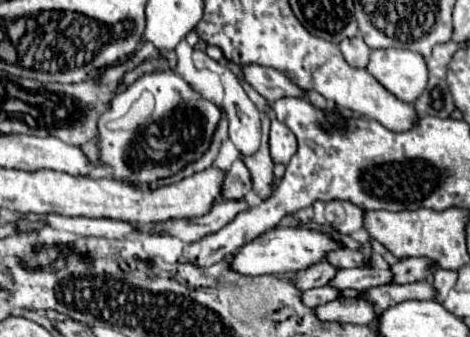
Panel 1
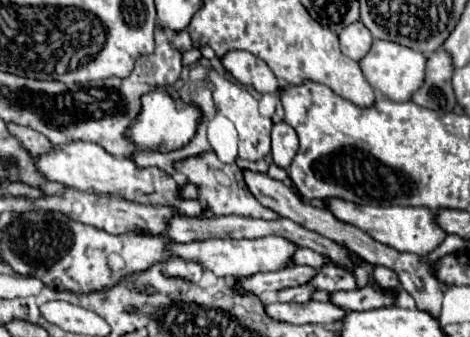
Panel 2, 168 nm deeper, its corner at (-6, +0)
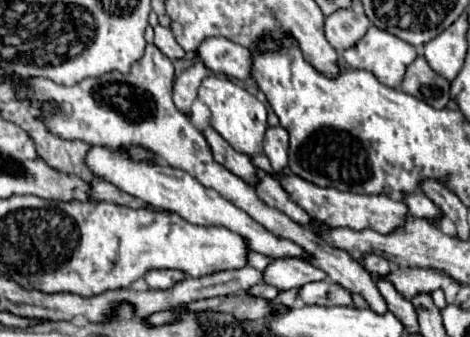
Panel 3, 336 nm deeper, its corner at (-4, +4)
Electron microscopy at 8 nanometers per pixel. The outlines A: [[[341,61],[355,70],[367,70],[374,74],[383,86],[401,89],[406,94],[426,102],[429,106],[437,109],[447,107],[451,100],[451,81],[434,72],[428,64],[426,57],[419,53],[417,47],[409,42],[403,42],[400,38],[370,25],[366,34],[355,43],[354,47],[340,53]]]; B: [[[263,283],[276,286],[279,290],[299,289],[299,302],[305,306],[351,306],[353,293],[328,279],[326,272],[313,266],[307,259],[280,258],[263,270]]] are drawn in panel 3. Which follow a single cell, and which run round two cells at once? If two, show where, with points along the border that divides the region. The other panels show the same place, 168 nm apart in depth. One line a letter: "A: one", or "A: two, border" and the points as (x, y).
A: two, border (418, 52), (416, 57), (406, 67), (401, 83), (398, 86), (399, 88)
B: two, border (327, 279), (310, 281), (299, 289)

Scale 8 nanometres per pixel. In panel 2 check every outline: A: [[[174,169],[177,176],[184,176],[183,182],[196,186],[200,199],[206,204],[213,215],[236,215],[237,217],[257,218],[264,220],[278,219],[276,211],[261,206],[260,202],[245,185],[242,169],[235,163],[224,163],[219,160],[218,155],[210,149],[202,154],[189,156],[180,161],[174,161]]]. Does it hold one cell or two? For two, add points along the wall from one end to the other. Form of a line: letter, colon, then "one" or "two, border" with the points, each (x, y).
A: one

